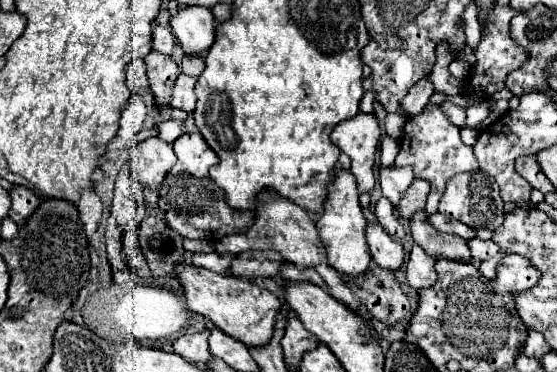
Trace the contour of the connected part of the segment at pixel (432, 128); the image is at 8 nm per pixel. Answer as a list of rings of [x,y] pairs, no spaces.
[[[428,103],[426,109],[420,115],[408,117],[406,125],[404,125],[404,135],[402,135],[402,145],[400,145],[400,153],[394,161],[398,167],[410,165],[414,169],[414,177],[416,179],[426,179],[432,185],[432,191],[428,195],[428,203],[426,203],[426,213],[436,213],[438,209],[438,201],[446,189],[446,181],[458,173],[464,171],[478,171],[478,161],[472,153],[472,147],[464,145],[460,139],[460,129],[456,125],[452,125],[446,115],[440,111],[438,105]]]

